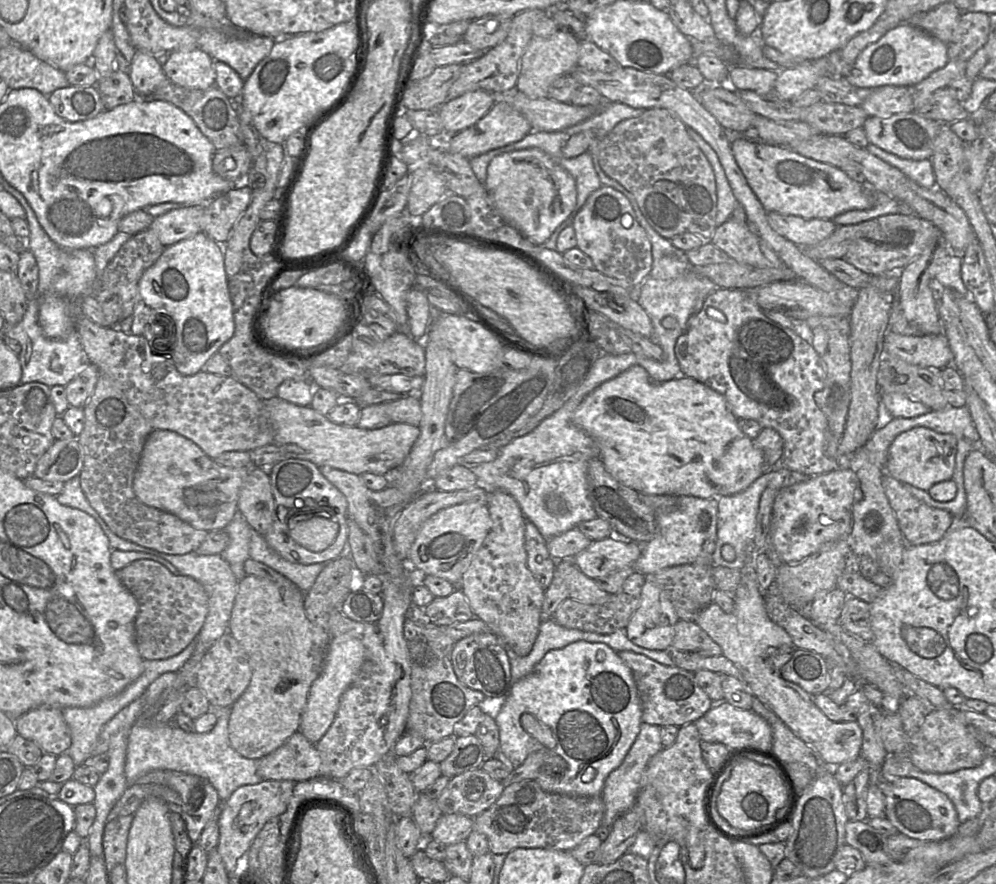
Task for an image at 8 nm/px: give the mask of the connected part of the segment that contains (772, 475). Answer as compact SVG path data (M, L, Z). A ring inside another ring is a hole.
M780 466L776 469L766 471L742 492L730 496L718 497L715 549L710 555L712 558L712 566L724 566L732 569L741 569L748 560L749 548L752 545L755 534L756 516L759 509L759 502L764 490L768 487L780 490L784 487L803 482L808 478L809 476L803 473L790 471ZM724 544L730 544L734 547L734 560L727 561L722 557L721 547Z

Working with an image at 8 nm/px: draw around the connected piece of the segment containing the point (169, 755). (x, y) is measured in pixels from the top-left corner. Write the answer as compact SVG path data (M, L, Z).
M231 707L212 709L217 711L217 723L208 733L185 732L175 724L155 726L150 724L150 719L138 718L132 726L129 736L125 760L125 778L127 786L136 784L144 774L154 770L172 770L185 774L200 776L207 779L217 790L220 801L225 801L237 788L252 785L263 779L257 774L257 760L242 757L230 744L228 724Z

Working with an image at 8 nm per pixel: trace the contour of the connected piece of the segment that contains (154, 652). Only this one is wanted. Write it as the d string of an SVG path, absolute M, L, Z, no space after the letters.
M152 560L133 561L115 573L138 602L135 640L143 660L175 656L199 635L209 605L208 595L199 582L188 576L173 575L165 566Z

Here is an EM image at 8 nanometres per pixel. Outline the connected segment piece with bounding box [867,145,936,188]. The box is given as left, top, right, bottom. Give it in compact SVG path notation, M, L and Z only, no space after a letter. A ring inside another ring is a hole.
M869 145L868 151L891 166L899 169L912 181L924 188L936 188L936 179L931 159L910 160L888 153L874 145Z

